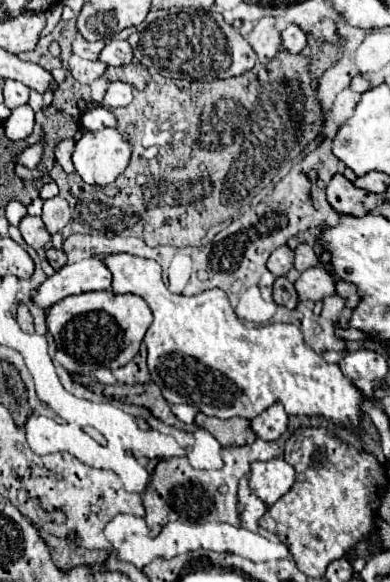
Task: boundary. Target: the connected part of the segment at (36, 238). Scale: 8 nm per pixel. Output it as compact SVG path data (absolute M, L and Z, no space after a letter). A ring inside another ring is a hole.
M25 216L19 224L19 230L23 240L35 250L43 250L51 242L51 234L47 232L41 216Z

